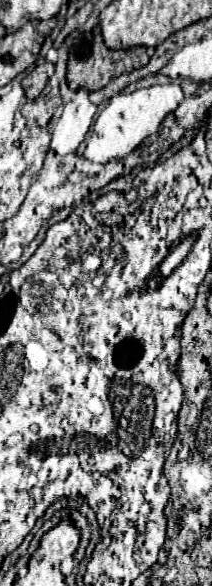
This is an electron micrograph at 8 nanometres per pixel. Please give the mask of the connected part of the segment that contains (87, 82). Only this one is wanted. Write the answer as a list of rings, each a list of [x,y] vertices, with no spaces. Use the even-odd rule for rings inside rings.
[[[92,29],[88,35],[84,33],[82,35],[82,41],[76,43],[72,49],[70,49],[70,59],[68,59],[68,73],[66,73],[66,79],[68,79],[68,87],[70,89],[86,89],[86,91],[98,91],[102,87],[106,87],[114,77],[120,77],[122,73],[130,73],[138,67],[144,67],[146,63],[150,61],[148,53],[146,53],[146,47],[132,47],[132,49],[126,49],[126,51],[110,51],[104,41],[102,41],[102,35],[98,29]]]

